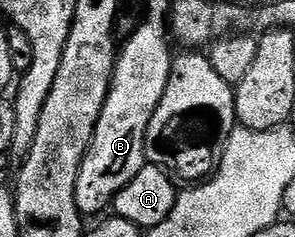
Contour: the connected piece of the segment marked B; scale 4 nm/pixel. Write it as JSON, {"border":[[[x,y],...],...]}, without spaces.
{"border":[[[150,16],[131,34],[130,41],[121,45],[110,93],[76,178],[76,206],[83,217],[90,218],[105,208],[107,211],[114,203],[114,195],[124,190],[124,186],[128,186],[128,182],[140,174],[142,165],[147,163],[146,131],[168,86],[172,63],[170,44],[172,36],[167,21],[165,24],[160,17]]]}

